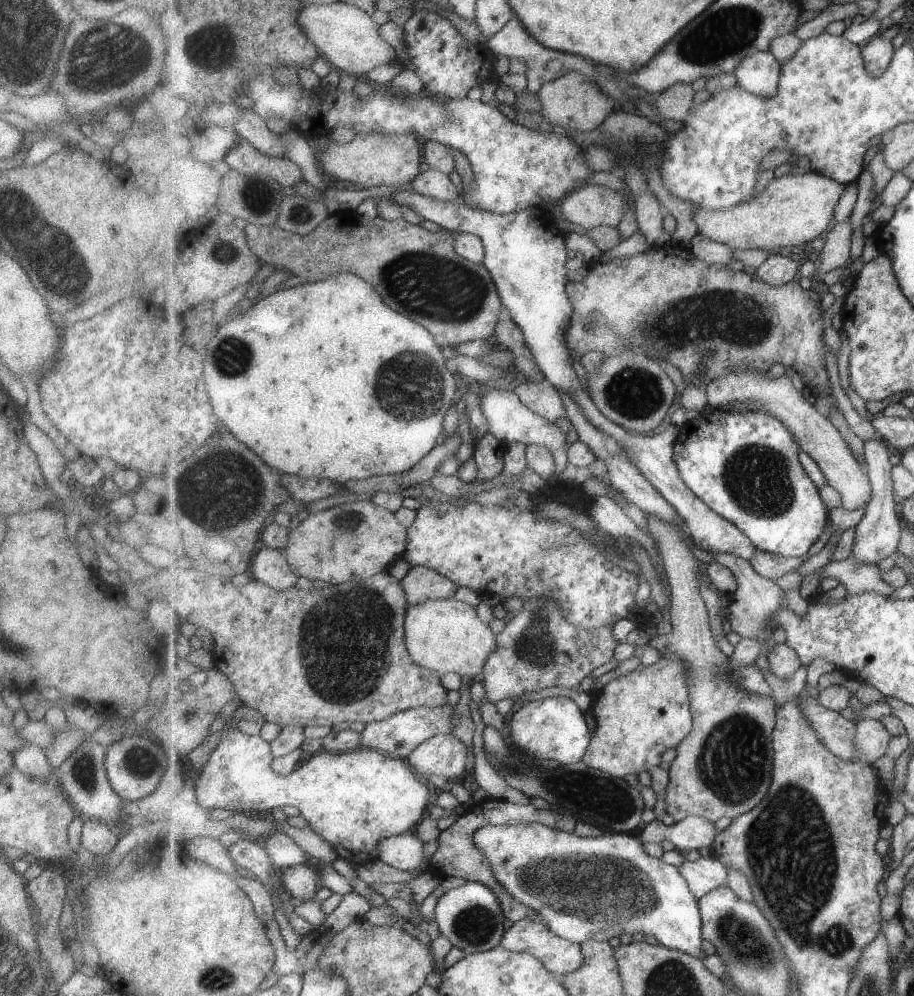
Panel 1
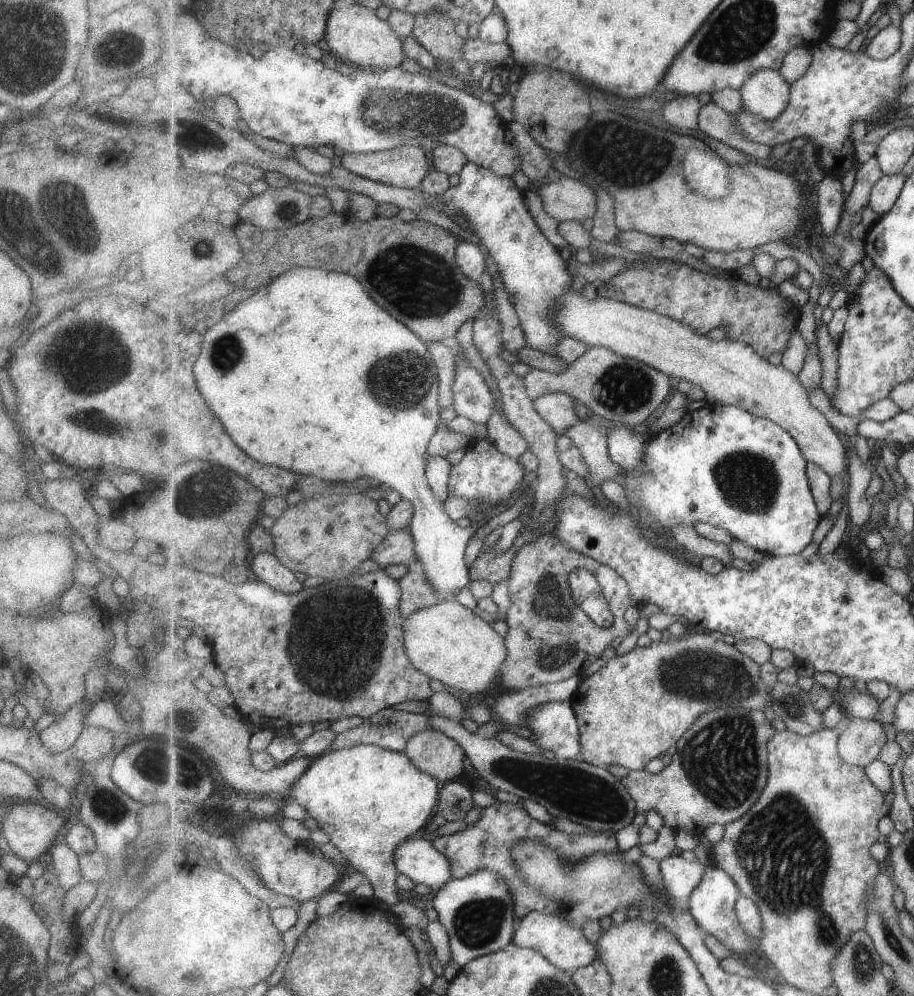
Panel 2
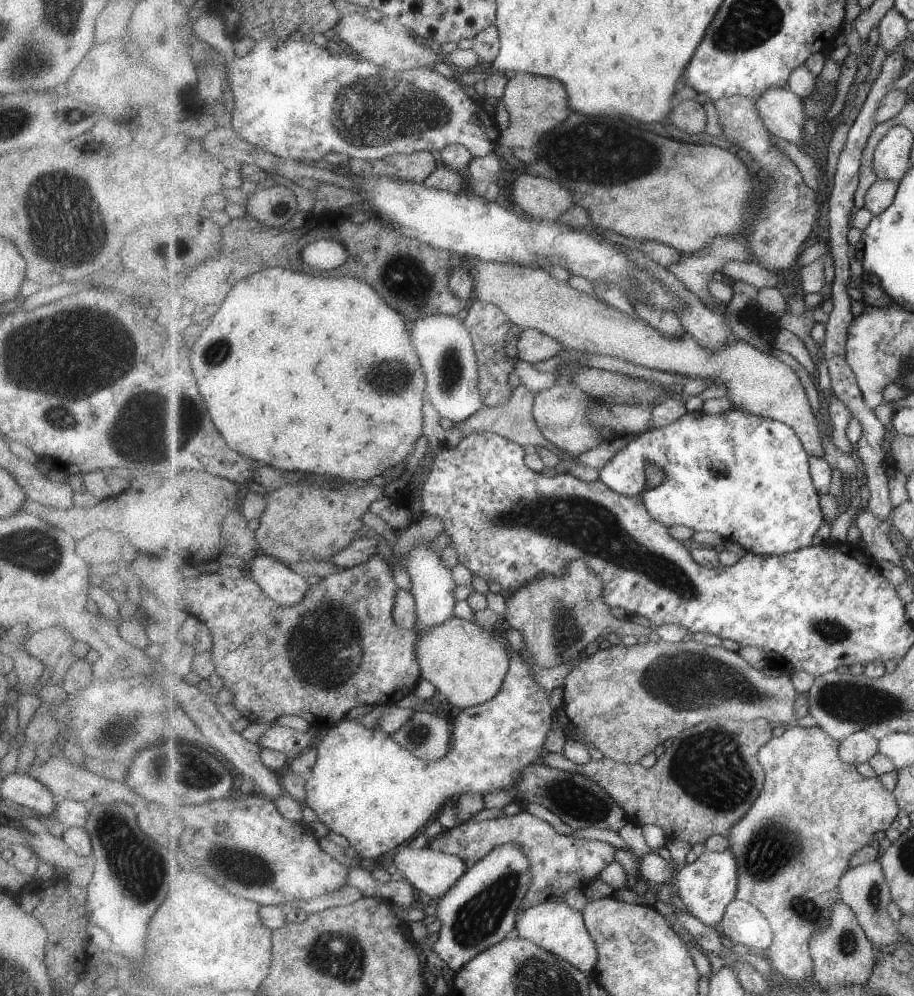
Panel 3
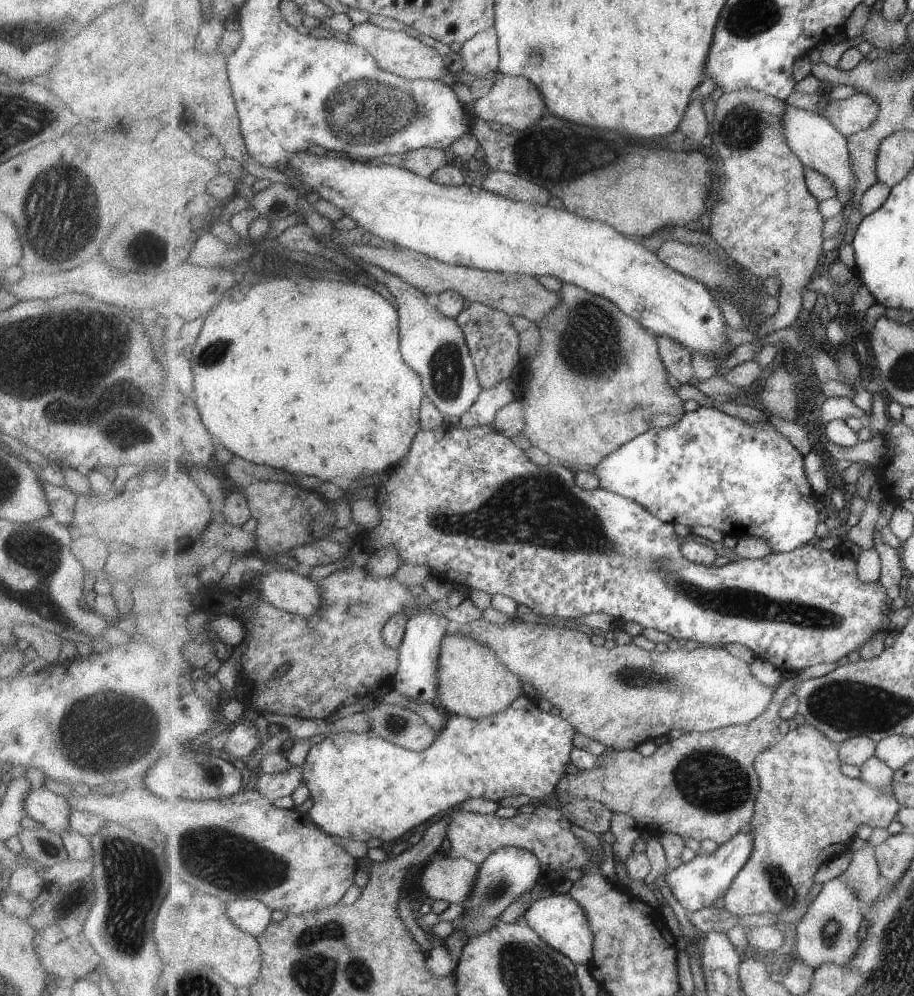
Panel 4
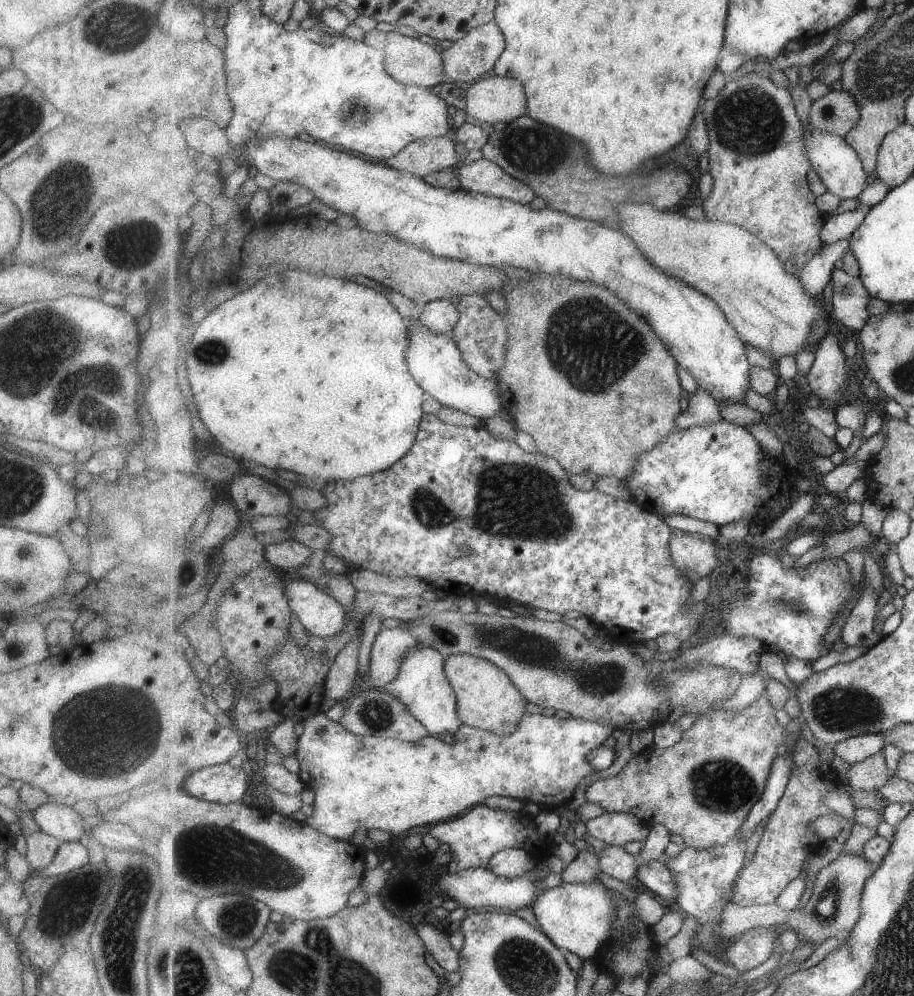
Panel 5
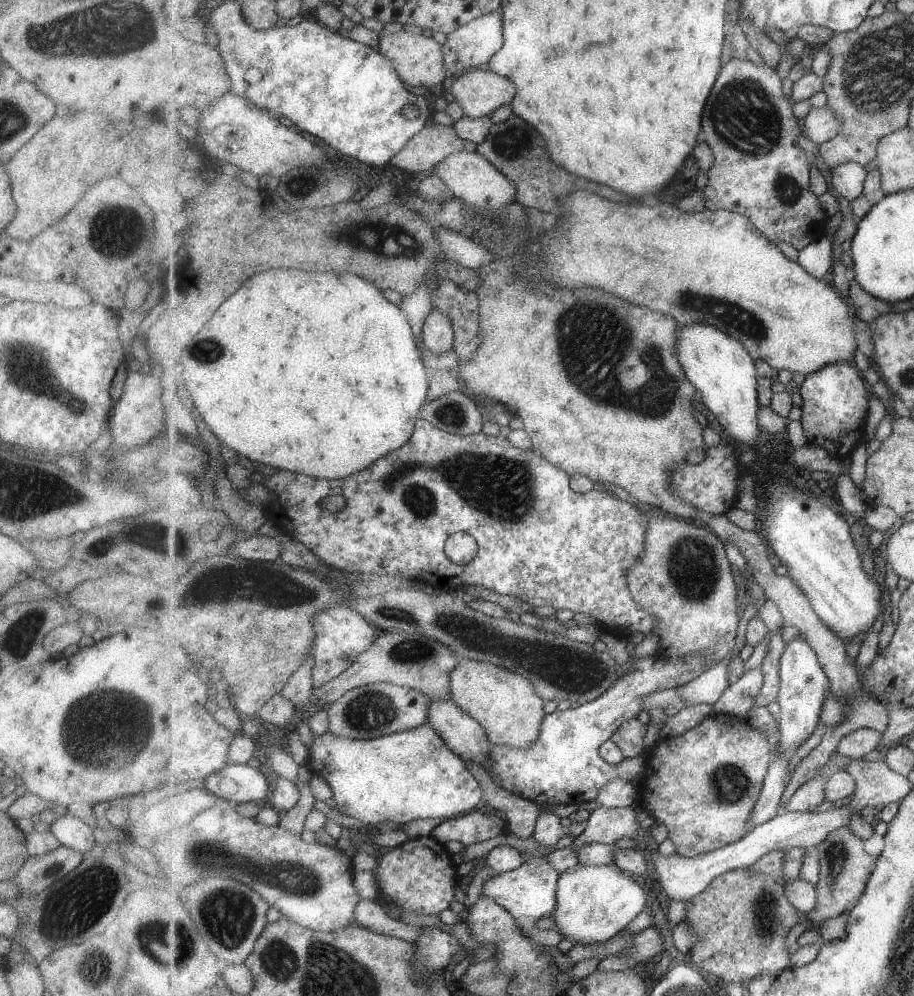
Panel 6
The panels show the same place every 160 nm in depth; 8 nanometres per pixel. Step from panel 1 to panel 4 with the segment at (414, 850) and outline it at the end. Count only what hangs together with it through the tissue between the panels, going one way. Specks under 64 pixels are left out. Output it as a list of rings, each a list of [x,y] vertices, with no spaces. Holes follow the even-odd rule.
[[[431,858],[418,872],[421,889],[431,900],[461,904],[478,881],[480,865],[468,858]]]

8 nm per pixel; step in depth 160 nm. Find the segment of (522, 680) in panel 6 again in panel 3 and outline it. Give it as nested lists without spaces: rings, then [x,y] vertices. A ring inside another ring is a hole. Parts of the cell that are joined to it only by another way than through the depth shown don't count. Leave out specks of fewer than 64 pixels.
[[[452,616],[443,624],[432,629],[417,632],[419,640],[414,650],[422,670],[422,678],[433,684],[446,700],[459,711],[474,707],[494,698],[502,689],[507,673],[510,671],[511,657],[506,646],[479,624]]]

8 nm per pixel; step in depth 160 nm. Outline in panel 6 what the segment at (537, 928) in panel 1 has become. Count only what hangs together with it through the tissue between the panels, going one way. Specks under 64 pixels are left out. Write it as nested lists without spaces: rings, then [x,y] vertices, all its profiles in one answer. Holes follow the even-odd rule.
[[[615,865],[579,866],[563,873],[557,885],[557,906],[551,914],[554,929],[574,944],[588,945],[609,940],[627,929],[647,904],[641,880]]]

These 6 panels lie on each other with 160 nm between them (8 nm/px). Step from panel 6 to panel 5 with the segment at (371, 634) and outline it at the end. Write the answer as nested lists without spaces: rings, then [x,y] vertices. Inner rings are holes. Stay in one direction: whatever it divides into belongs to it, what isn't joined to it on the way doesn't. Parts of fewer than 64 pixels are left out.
[[[305,578],[289,580],[286,595],[292,611],[309,633],[331,638],[346,625],[348,617],[345,608],[315,583]]]

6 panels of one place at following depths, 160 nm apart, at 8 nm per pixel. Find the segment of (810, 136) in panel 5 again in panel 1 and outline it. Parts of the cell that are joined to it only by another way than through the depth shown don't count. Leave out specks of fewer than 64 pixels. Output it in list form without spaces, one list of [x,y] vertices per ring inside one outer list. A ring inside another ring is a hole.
[[[759,51],[742,60],[734,73],[747,90],[772,97],[778,91],[782,65],[770,51]]]

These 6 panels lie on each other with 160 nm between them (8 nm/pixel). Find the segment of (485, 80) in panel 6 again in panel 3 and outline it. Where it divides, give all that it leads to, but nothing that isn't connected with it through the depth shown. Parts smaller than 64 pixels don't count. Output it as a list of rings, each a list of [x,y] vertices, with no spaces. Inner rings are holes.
[[[516,73],[508,82],[506,93],[501,99],[508,113],[509,125],[499,130],[501,136],[497,140],[501,146],[511,148],[535,148],[540,146],[543,136],[563,124],[569,114],[569,94],[565,86],[554,78],[537,76],[529,73]]]

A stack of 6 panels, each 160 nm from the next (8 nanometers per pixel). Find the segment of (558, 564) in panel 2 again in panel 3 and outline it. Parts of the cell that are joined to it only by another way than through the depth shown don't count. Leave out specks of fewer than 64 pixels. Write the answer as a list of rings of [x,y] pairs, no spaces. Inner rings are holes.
[[[574,560],[564,575],[533,579],[514,591],[506,592],[508,624],[523,636],[522,659],[535,669],[557,668],[569,662],[604,634],[649,636],[655,627],[639,626],[627,618],[619,620],[611,614],[611,605],[604,601],[602,578],[582,560]]]

